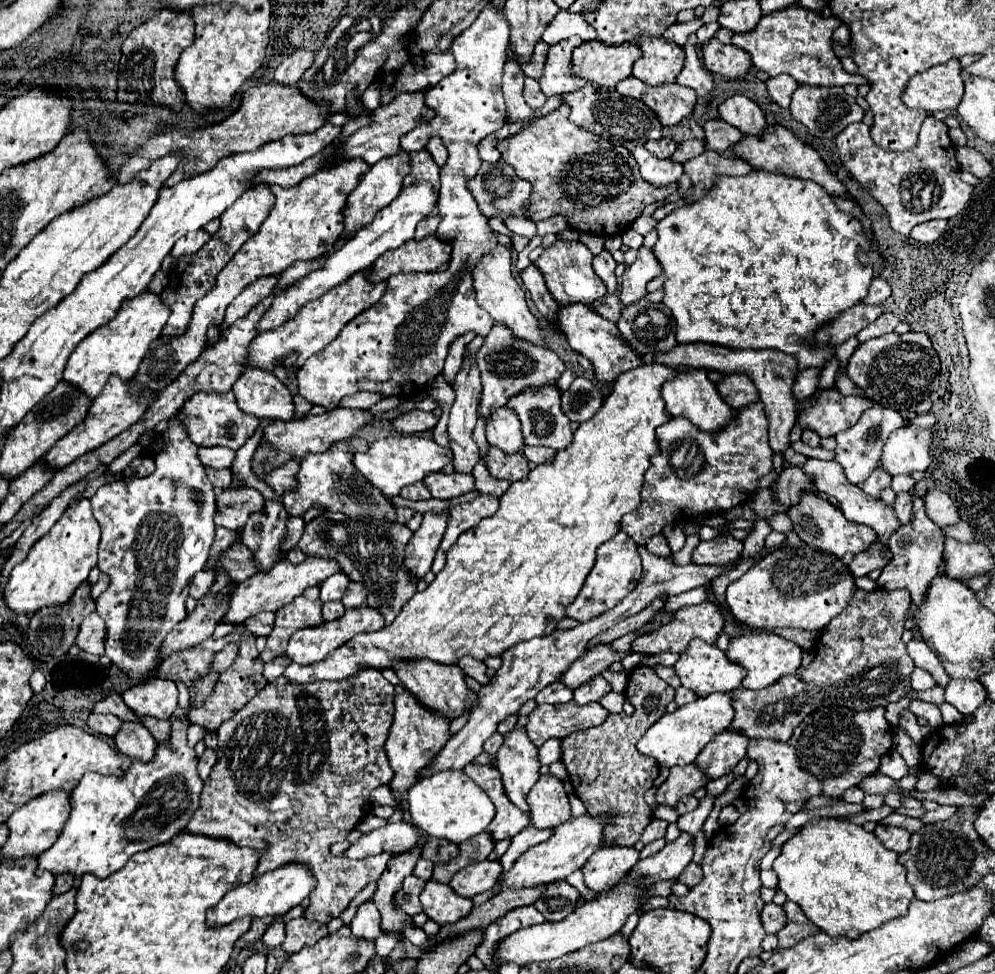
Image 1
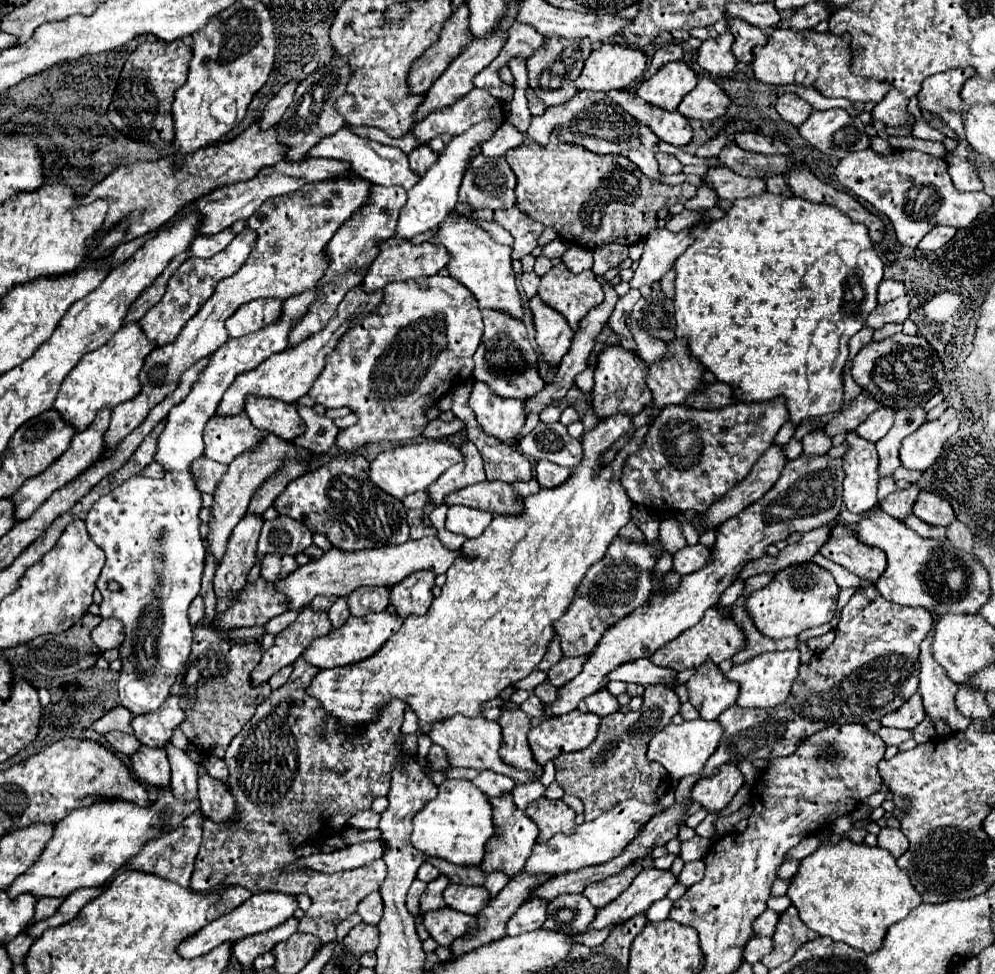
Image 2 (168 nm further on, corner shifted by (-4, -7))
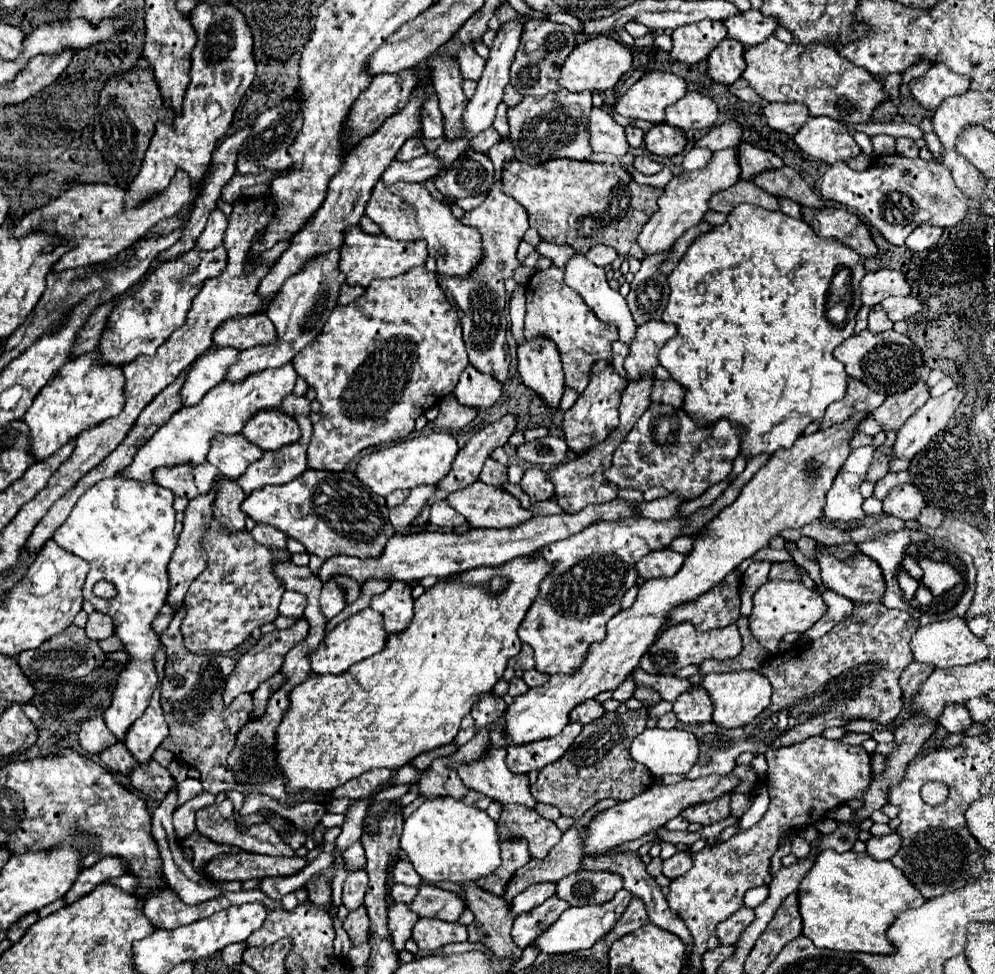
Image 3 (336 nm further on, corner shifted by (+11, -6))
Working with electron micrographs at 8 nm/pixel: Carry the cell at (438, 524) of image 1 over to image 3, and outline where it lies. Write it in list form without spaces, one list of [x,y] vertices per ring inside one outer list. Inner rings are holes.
[[[393,582],[385,592],[371,598],[371,608],[383,614],[387,632],[405,630],[413,618],[411,586]]]

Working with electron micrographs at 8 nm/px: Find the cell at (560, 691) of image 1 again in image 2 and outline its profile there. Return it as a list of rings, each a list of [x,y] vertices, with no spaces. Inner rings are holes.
[[[548,681],[540,683],[536,689],[534,689],[534,695],[542,701],[542,703],[552,703],[556,697],[558,697],[558,689],[552,687]]]

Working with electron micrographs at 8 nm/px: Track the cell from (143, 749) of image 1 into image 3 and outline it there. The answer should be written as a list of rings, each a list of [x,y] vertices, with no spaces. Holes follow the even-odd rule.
[[[159,762],[153,764],[137,764],[131,774],[131,784],[133,788],[137,788],[139,792],[143,792],[145,796],[153,798],[153,800],[161,800],[165,796],[165,792],[173,786],[173,778],[167,772],[167,768],[163,768]]]

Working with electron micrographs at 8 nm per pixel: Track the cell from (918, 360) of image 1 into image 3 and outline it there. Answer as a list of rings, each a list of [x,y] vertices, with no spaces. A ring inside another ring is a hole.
[[[863,330],[847,338],[833,354],[839,362],[843,362],[849,378],[861,380],[871,390],[885,392],[885,396],[891,396],[893,392],[903,392],[905,388],[917,384],[917,380],[921,378],[923,368],[921,350],[905,334],[899,334],[895,330],[887,330],[881,334],[871,334],[869,330]]]

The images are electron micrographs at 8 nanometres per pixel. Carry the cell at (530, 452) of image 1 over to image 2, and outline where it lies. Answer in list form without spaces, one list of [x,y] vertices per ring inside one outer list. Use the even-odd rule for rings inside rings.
[[[538,461],[538,465],[536,465],[536,479],[542,489],[554,489],[554,487],[562,485],[570,475],[572,475],[572,469],[560,467],[550,461]]]

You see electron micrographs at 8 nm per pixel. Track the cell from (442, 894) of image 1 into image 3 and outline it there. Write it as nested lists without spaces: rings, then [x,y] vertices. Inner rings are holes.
[[[421,918],[413,928],[413,940],[421,950],[435,952],[443,944],[463,942],[467,940],[467,928],[459,922],[443,922],[443,920],[425,920]]]

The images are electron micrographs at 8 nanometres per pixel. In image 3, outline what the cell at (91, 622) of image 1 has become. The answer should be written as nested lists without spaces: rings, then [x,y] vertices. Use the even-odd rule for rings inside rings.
[[[93,612],[89,614],[89,620],[87,620],[87,626],[85,626],[85,632],[91,640],[105,640],[109,636],[113,636],[113,620],[105,614],[99,614],[99,612]]]

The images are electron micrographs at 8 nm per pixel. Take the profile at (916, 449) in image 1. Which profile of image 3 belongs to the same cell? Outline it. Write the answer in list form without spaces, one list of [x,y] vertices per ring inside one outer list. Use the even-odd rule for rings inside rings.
[[[951,388],[939,398],[929,398],[919,412],[915,412],[899,430],[893,444],[895,458],[913,460],[941,430],[945,430],[949,418],[955,414],[963,400],[961,388]]]

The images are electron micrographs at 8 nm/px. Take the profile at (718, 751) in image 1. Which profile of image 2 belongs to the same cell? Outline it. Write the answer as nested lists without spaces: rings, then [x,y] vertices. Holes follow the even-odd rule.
[[[732,763],[720,767],[714,777],[698,781],[692,789],[692,801],[700,803],[708,813],[720,813],[744,785],[744,777]]]

